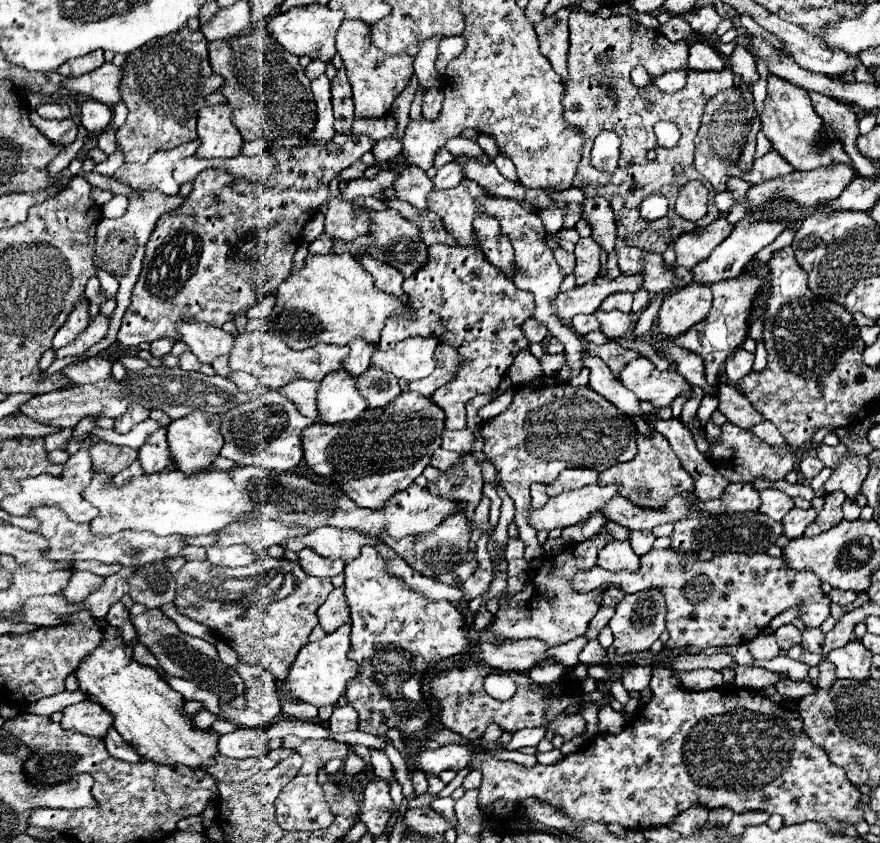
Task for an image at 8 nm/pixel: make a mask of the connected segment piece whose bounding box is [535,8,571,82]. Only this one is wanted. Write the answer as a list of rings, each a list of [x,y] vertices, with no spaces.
[[[563,8],[553,16],[545,16],[539,24],[535,24],[535,32],[539,36],[541,52],[549,58],[555,72],[567,80],[567,12],[571,8]]]

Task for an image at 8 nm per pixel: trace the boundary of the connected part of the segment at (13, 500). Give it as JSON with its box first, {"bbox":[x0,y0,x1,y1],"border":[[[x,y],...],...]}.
{"bbox":[1,437,97,522],"border":[[[87,437],[81,442],[79,451],[72,455],[67,462],[65,462],[65,468],[63,468],[63,474],[59,476],[51,476],[51,474],[39,474],[35,478],[27,478],[23,480],[21,484],[21,492],[19,494],[13,494],[13,496],[7,496],[3,502],[1,502],[1,508],[13,516],[29,516],[33,508],[39,508],[39,506],[51,506],[51,508],[59,508],[67,514],[69,520],[73,522],[89,522],[91,518],[97,516],[97,508],[93,504],[89,504],[81,492],[89,486],[91,482],[91,458],[88,452],[89,447],[92,444],[92,438]]]}

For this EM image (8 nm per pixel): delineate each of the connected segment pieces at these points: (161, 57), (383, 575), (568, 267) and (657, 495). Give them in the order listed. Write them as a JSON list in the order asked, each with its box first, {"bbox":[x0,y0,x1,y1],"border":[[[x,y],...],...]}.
[{"bbox":[117,28,223,162],"border":[[[183,28],[179,32],[155,38],[135,52],[127,54],[123,80],[119,84],[121,102],[127,106],[129,116],[121,130],[117,130],[117,150],[123,152],[125,162],[147,162],[159,150],[175,148],[183,142],[197,138],[197,112],[205,104],[205,96],[219,90],[223,78],[211,72],[207,60],[205,36],[197,30]]]},{"bbox":[345,548,473,736],"border":[[[363,548],[361,556],[345,566],[345,596],[351,608],[351,650],[349,658],[359,664],[359,674],[347,686],[347,700],[359,712],[359,730],[383,736],[389,728],[397,728],[401,734],[427,728],[435,714],[421,692],[423,674],[437,662],[449,656],[471,654],[473,642],[465,632],[463,614],[451,602],[429,602],[427,598],[411,592],[399,578],[393,578],[385,570],[385,562],[379,560],[373,548]]]},{"bbox":[549,240,576,276],"border":[[[552,240],[551,246],[549,247],[553,252],[557,263],[561,267],[563,275],[567,276],[568,274],[572,273],[576,264],[576,258],[574,253],[566,251],[561,246],[554,243]]]},{"bbox":[599,430,693,508],"border":[[[651,430],[653,438],[647,438],[643,434],[637,436],[637,458],[615,464],[611,470],[605,470],[599,474],[599,484],[617,484],[620,486],[620,494],[641,508],[663,508],[665,502],[677,494],[689,494],[687,500],[691,500],[693,492],[693,478],[691,474],[681,466],[681,460],[671,450],[667,438],[659,434],[657,430]]]}]

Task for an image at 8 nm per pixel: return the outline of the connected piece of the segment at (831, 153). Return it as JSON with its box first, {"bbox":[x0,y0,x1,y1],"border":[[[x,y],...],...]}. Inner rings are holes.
{"bbox":[761,76,853,170],"border":[[[779,76],[767,78],[767,98],[761,112],[761,124],[773,150],[777,150],[795,170],[815,170],[831,164],[847,164],[853,168],[853,162],[845,154],[839,138],[827,140],[823,136],[823,120],[815,114],[807,90],[795,88],[793,84],[787,84],[787,80],[779,80]]]}

